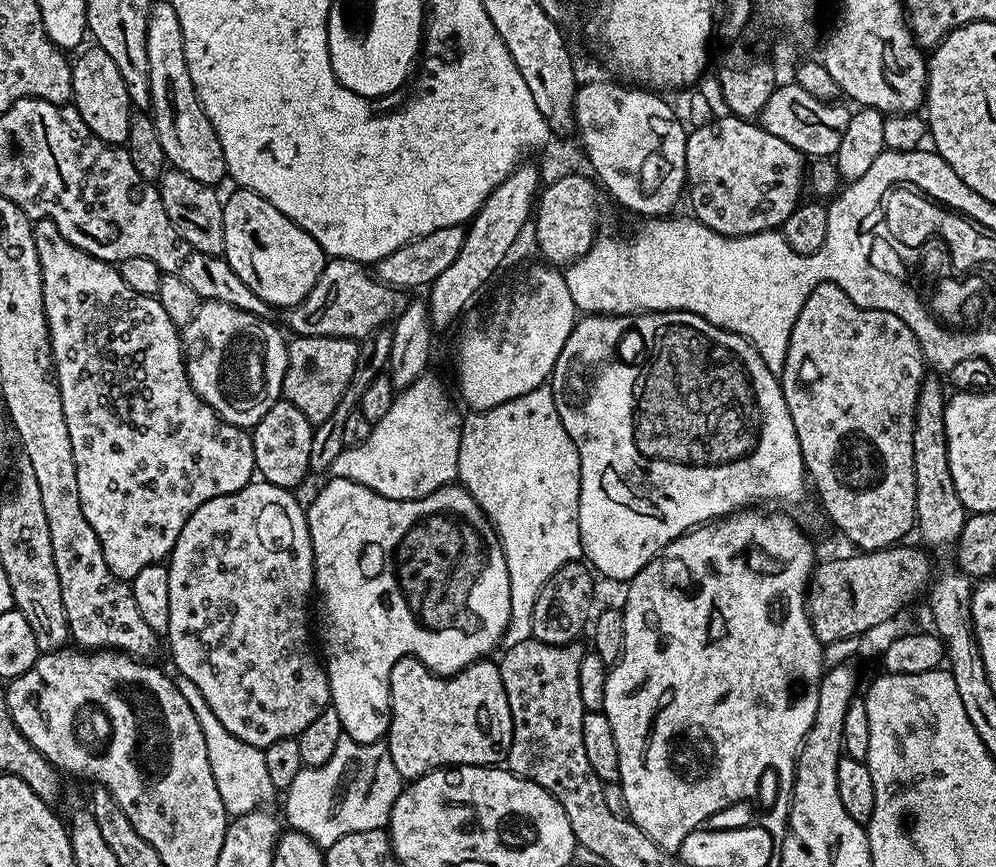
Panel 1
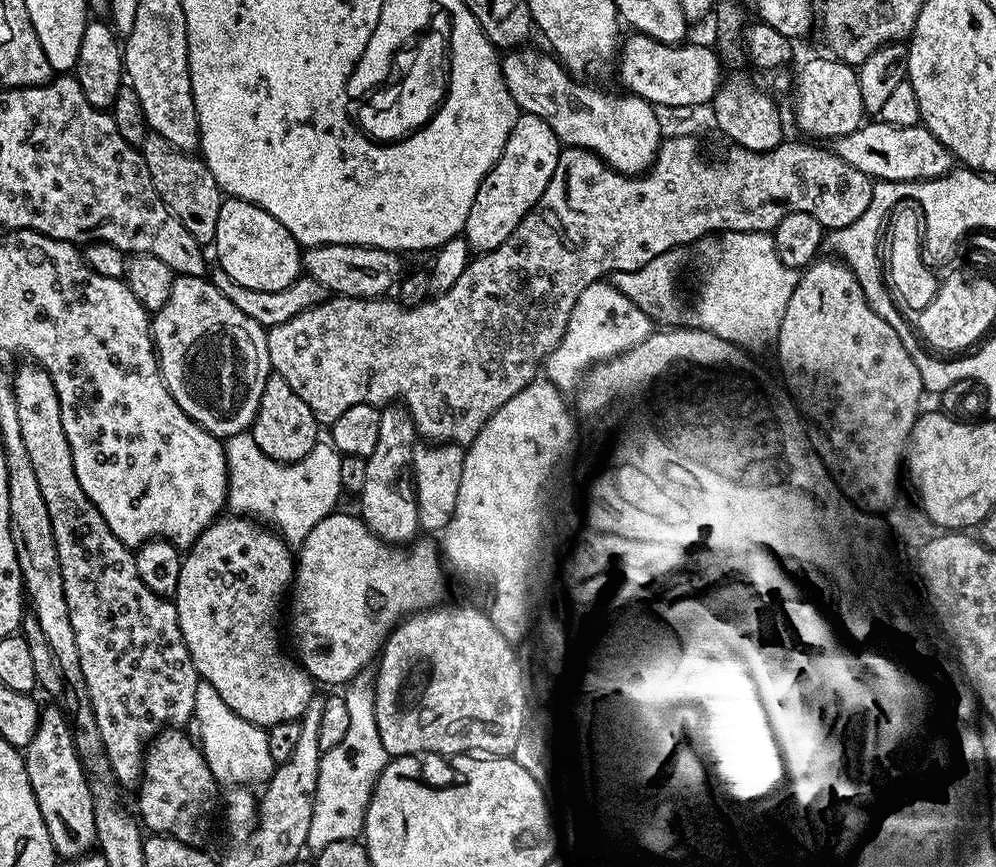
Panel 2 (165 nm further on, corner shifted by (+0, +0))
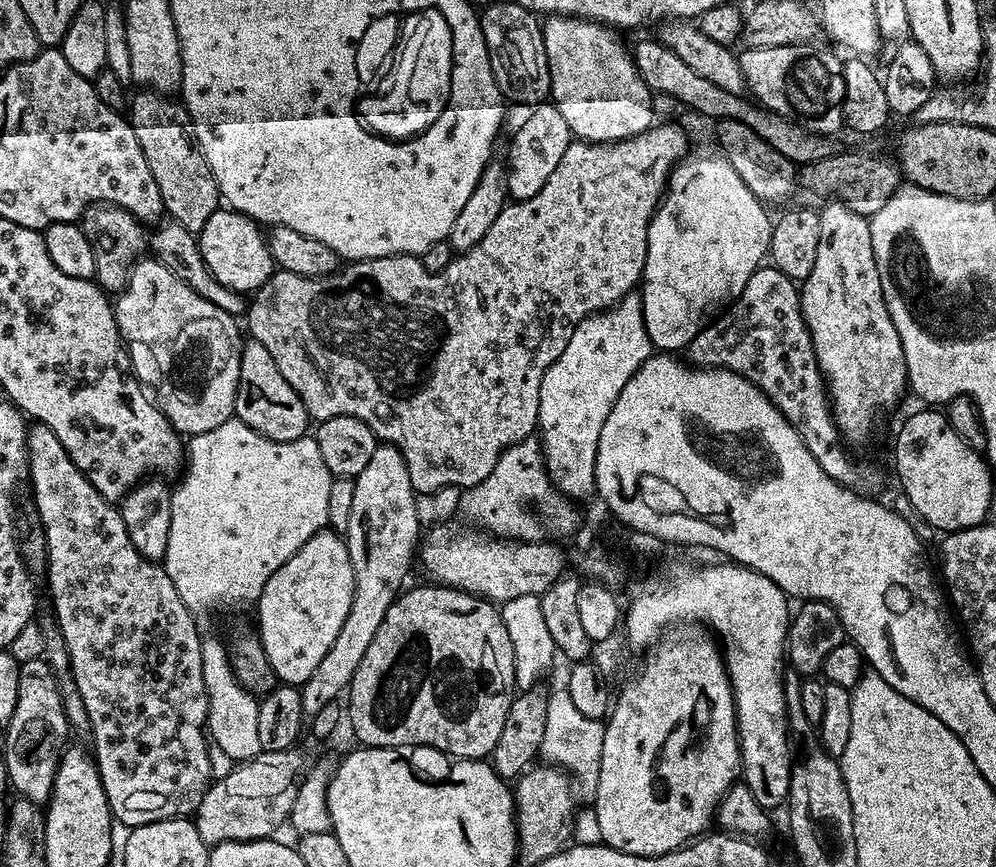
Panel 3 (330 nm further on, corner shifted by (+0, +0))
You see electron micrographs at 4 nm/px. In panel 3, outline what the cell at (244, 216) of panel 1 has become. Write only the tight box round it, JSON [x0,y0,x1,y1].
[198,206,274,294]

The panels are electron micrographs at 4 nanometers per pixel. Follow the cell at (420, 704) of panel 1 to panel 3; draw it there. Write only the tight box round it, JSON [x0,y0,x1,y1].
[346,586,518,758]

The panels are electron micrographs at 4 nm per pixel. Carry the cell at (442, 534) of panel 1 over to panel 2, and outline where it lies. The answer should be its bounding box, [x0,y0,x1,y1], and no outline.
[290,510,446,685]

